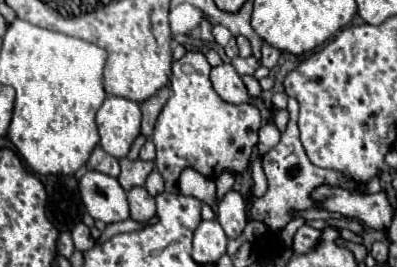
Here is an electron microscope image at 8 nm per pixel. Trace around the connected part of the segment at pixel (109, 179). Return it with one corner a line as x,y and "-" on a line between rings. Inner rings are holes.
87,170
79,178
79,194
87,212
95,220
103,220
105,224
111,224
129,218
127,194
119,184
119,180
113,176

